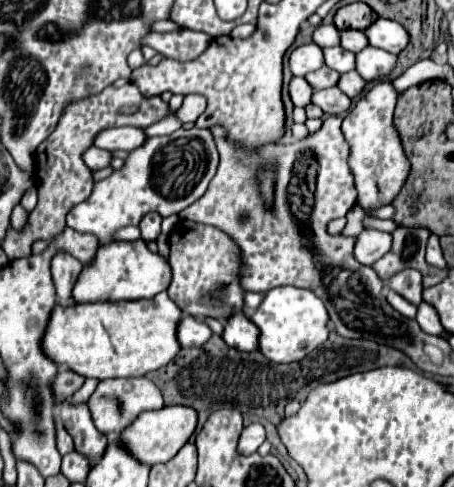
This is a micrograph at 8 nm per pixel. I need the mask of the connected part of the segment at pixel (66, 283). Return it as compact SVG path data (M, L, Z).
M57 252L51 260L51 274L53 274L53 282L57 288L57 304L61 306L73 306L73 296L71 296L71 288L81 272L83 264L73 258L67 252Z

